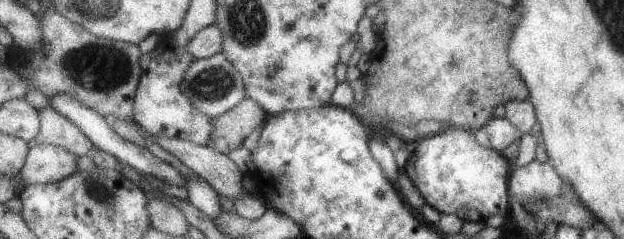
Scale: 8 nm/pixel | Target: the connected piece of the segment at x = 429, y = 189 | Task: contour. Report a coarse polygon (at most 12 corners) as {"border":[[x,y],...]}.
{"border":[[449,126],[403,171],[465,222],[510,216],[510,161]]}

